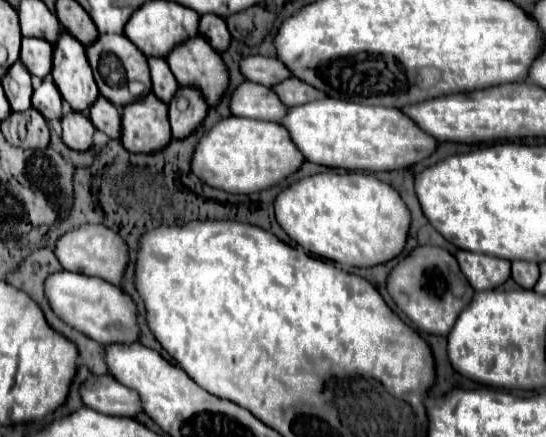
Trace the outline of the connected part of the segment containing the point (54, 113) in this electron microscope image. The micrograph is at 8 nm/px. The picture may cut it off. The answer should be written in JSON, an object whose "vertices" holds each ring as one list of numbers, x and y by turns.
{"vertices":[[45,76,33,90,33,108,37,108,47,120,59,120,63,112,63,98,51,76]]}

